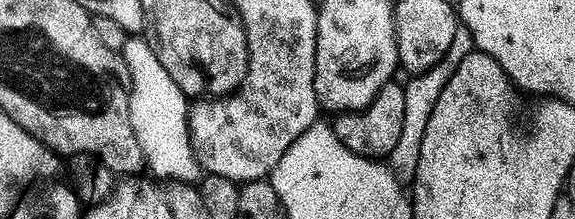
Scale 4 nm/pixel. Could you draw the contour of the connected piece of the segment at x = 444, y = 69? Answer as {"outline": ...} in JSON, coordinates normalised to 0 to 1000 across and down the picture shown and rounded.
{"outline":[[[802,110],[791,132],[788,192],[781,201],[781,228],[774,237],[774,256],[767,256],[767,274],[760,292],[753,292],[753,311],[736,324],[734,338],[720,342],[713,361],[715,379],[701,393],[704,530],[697,543],[697,626],[690,635],[690,662],[683,671],[683,694],[677,708],[677,753],[696,836],[708,840],[720,817],[725,785],[725,731],[732,731],[732,639],[739,626],[739,566],[746,566],[746,511],[753,511],[753,475],[760,475],[760,438],[767,438],[767,420],[774,402],[781,347],[788,347],[795,292],[802,292],[802,274],[809,274],[809,256],[824,205],[826,187],[816,128]]]}

